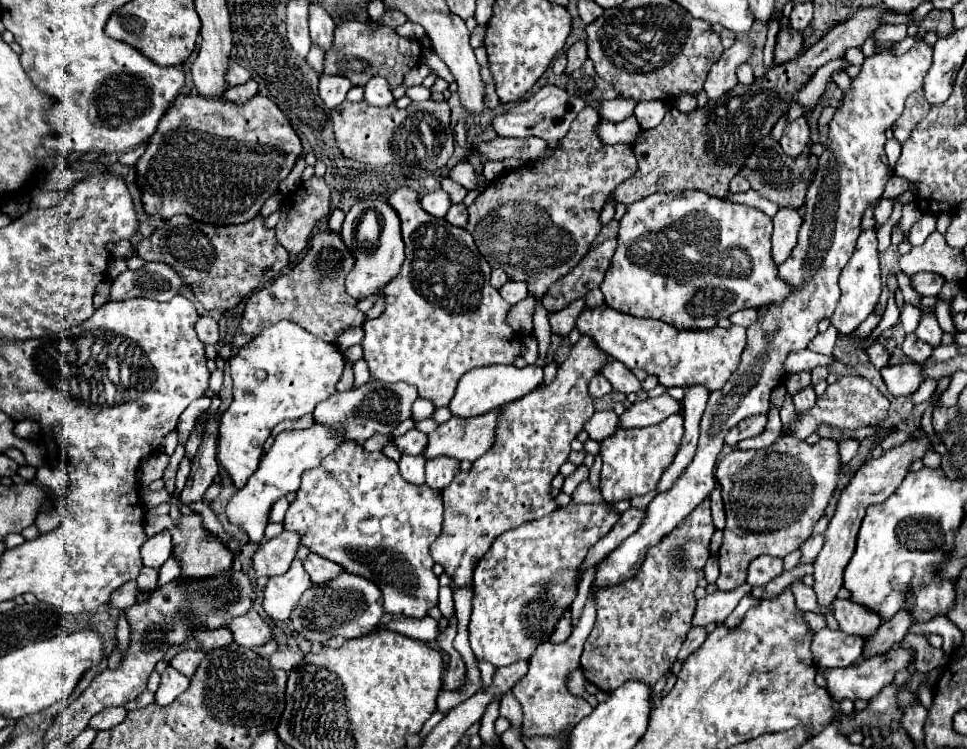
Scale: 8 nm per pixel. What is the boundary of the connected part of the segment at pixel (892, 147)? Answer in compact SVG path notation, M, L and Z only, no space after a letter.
M890 139L886 141L886 155L888 155L888 171L890 171L890 177L894 175L894 167L896 167L896 161L900 157L900 143L896 139Z

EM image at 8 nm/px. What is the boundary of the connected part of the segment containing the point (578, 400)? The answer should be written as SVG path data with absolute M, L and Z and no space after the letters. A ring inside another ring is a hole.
M580 337L548 387L538 387L522 399L504 405L494 447L476 459L468 473L458 473L452 483L444 487L442 533L432 543L430 555L452 577L452 585L472 585L476 563L498 535L558 509L550 495L550 481L568 459L570 441L576 439L582 425L594 413L588 383L608 361L608 355L604 355L592 339Z

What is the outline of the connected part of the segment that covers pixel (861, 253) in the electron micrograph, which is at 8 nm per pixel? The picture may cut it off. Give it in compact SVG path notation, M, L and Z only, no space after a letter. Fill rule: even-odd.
M870 227L860 233L858 245L848 261L848 265L840 273L840 301L836 305L836 311L832 315L832 325L842 333L848 335L858 329L858 325L874 311L880 291L882 291L882 279L880 279L880 263L878 263L878 241L876 241L876 229Z

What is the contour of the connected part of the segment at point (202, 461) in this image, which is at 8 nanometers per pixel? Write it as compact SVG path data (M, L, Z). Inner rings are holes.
M210 417L208 425L206 425L204 439L202 439L200 449L198 449L198 455L192 461L192 471L190 471L188 483L186 483L184 491L180 493L180 503L182 505L202 501L204 491L210 487L210 483L218 475L216 437L218 437L218 421L216 421L216 417Z

